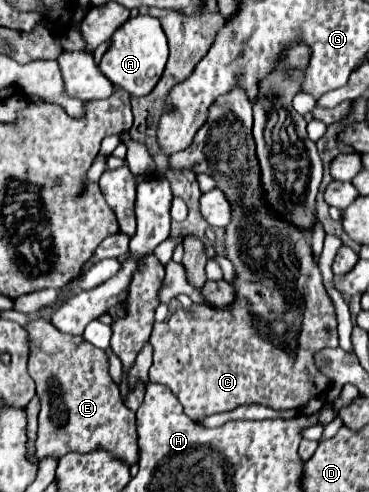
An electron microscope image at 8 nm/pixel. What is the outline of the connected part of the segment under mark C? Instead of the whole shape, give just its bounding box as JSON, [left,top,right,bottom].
[149,86,339,420]

